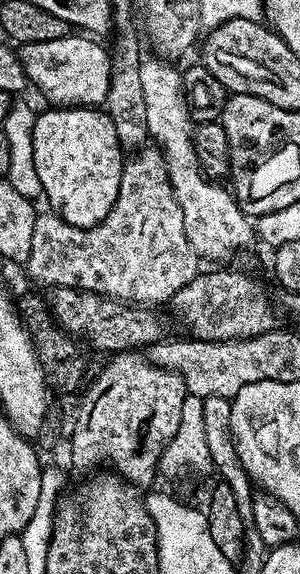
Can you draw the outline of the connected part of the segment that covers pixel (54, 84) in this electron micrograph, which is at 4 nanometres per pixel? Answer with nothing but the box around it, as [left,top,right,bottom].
[20,34,111,108]

